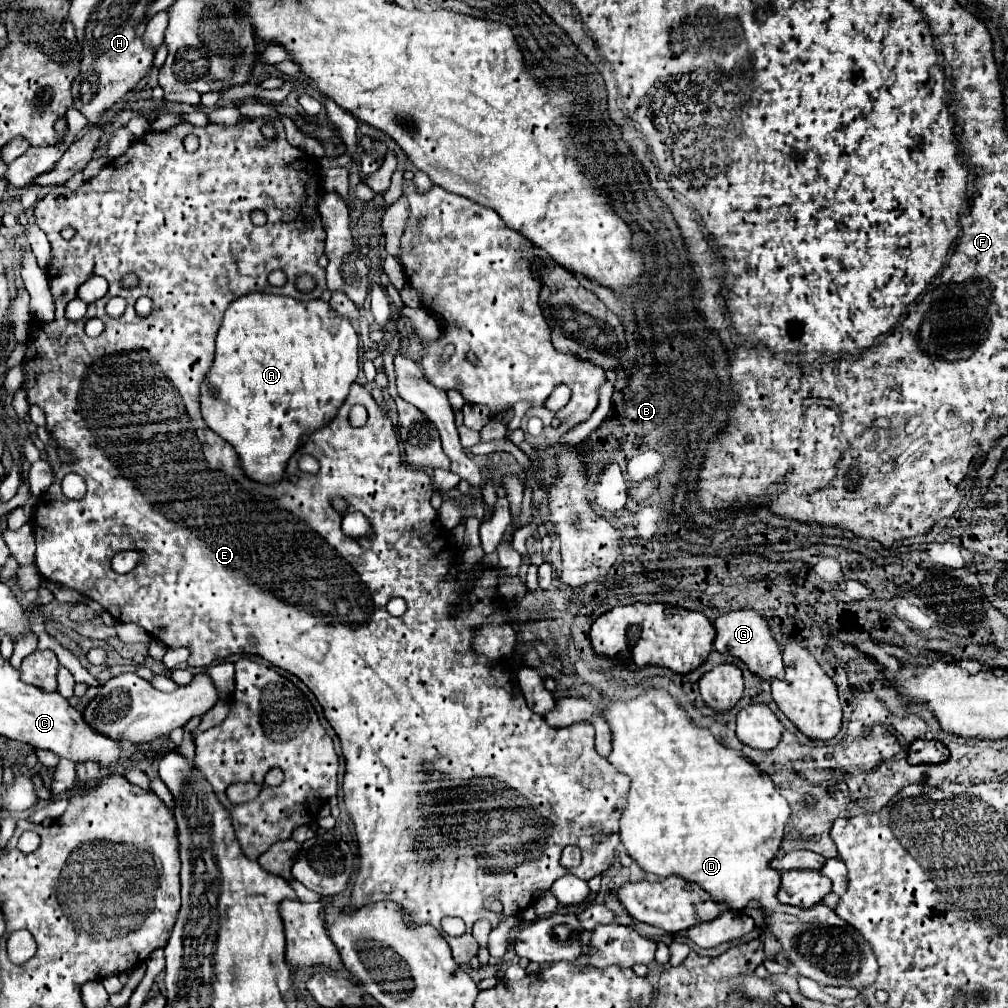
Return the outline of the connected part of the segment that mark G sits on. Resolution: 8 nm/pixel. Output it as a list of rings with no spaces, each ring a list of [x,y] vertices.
[[[740,607],[740,609],[732,609],[730,613],[720,615],[714,621],[716,627],[716,639],[714,639],[714,647],[720,653],[730,653],[738,659],[742,659],[746,663],[746,667],[760,675],[762,679],[772,679],[772,677],[782,677],[784,675],[784,663],[782,663],[782,649],[778,645],[778,641],[772,635],[770,623],[764,615],[760,615],[756,609],[752,607]]]

